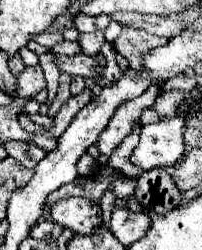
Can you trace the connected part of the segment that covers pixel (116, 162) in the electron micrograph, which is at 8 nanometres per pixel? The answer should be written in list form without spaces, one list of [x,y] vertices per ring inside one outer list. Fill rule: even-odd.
[[[135,125],[133,127],[133,131],[131,131],[131,135],[127,135],[125,139],[123,139],[123,143],[111,153],[111,157],[109,157],[109,167],[113,167],[115,171],[119,171],[119,173],[123,173],[123,175],[127,175],[127,177],[139,177],[143,171],[141,169],[137,169],[135,165],[131,165],[129,163],[129,155],[131,155],[131,151],[135,149],[135,145],[139,143],[139,125]]]

